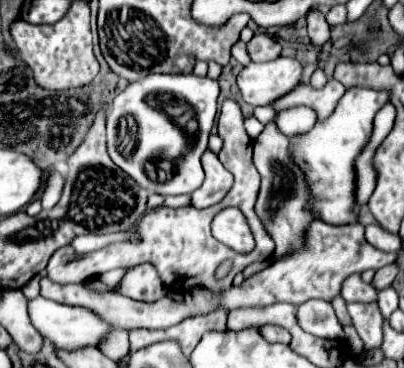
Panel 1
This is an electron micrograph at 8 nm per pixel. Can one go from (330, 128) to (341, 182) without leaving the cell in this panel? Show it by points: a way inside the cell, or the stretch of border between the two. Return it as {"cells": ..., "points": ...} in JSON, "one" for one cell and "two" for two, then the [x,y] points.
{"cells":"one","points":[[335,155]]}

